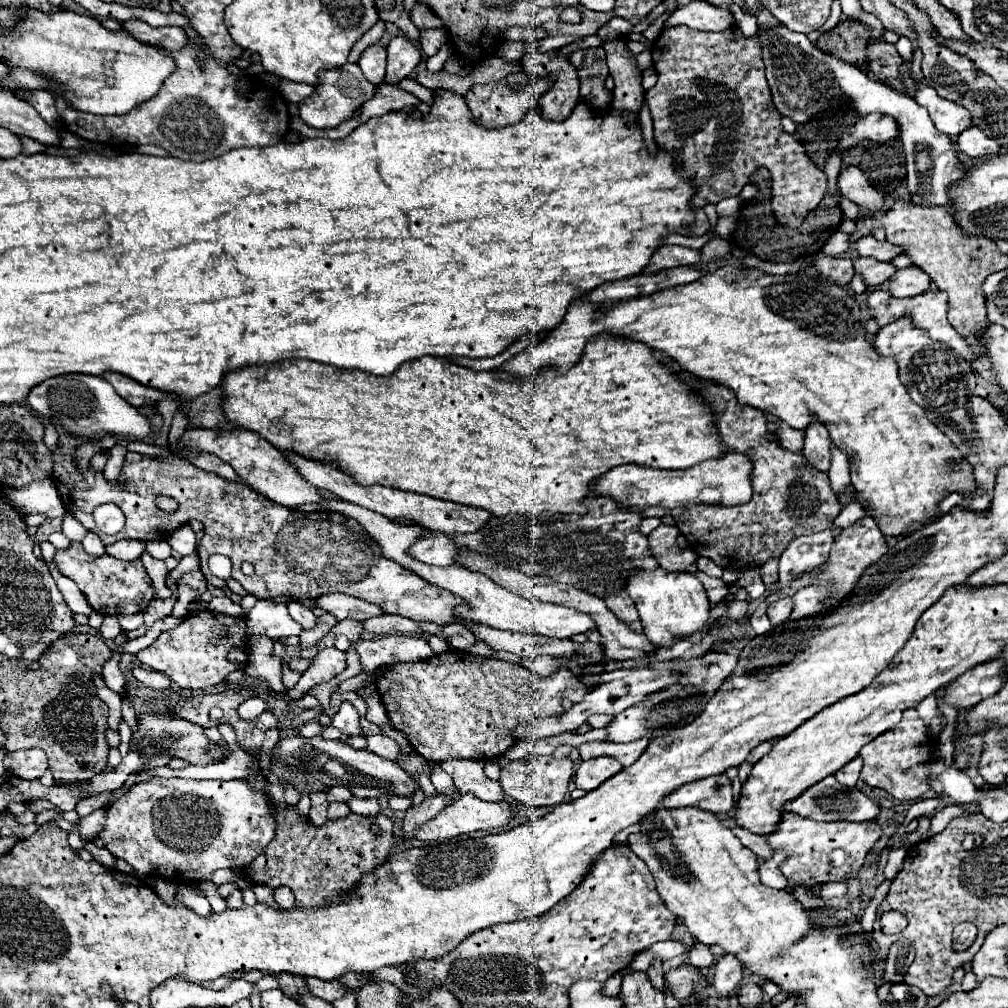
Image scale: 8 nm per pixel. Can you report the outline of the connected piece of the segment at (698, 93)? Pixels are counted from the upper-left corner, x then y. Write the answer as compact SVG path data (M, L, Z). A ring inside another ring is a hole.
M676 26L676 28L668 28L664 30L652 44L652 58L654 58L654 70L658 72L658 82L654 84L654 88L646 90L646 102L648 102L648 108L650 108L650 114L652 114L652 120L654 120L654 140L658 144L658 148L662 148L664 152L668 152L672 158L674 158L674 166L676 166L676 172L680 174L686 174L688 180L694 180L694 184L702 184L702 198L698 200L698 196L692 198L692 210L700 210L702 206L706 206L708 202L710 204L716 204L720 202L722 198L728 198L728 196L738 196L742 186L748 182L748 176L752 176L760 166L766 166L772 174L773 189L771 196L771 205L773 214L776 214L778 222L780 224L786 224L788 228L798 228L804 220L804 216L814 210L820 200L824 198L826 194L826 174L812 162L812 158L808 156L808 152L804 150L802 142L796 142L796 138L792 134L786 134L782 130L782 124L780 124L780 112L776 112L774 104L772 104L772 96L770 96L770 88L768 88L768 82L764 78L764 62L762 62L762 56L760 56L760 44L756 40L756 36L752 38L744 38L742 32L738 28L728 28L720 34L710 34L710 32L700 32L700 30L692 30L692 28L686 28L686 26Z

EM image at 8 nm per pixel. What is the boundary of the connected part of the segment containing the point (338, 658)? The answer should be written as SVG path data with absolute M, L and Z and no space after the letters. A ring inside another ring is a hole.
M324 648L320 650L314 660L312 660L312 666L302 672L300 676L300 682L292 689L287 689L285 694L298 700L302 698L302 694L306 694L312 686L320 684L320 682L326 682L330 678L334 678L336 674L340 674L342 670L346 668L346 652L342 650L336 650L336 648Z

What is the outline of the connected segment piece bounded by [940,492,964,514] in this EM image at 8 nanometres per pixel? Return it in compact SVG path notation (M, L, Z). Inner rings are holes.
M952 492L952 494L948 494L942 502L940 502L940 514L946 514L952 506L956 506L956 504L960 504L964 500L964 496L962 494L958 494L958 492Z

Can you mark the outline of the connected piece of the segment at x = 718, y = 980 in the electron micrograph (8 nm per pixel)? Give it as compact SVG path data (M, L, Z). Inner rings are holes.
M722 956L718 960L718 964L715 965L715 974L712 986L716 988L718 994L728 996L736 986L738 982L742 980L742 974L740 974L740 962L736 960L736 956Z

